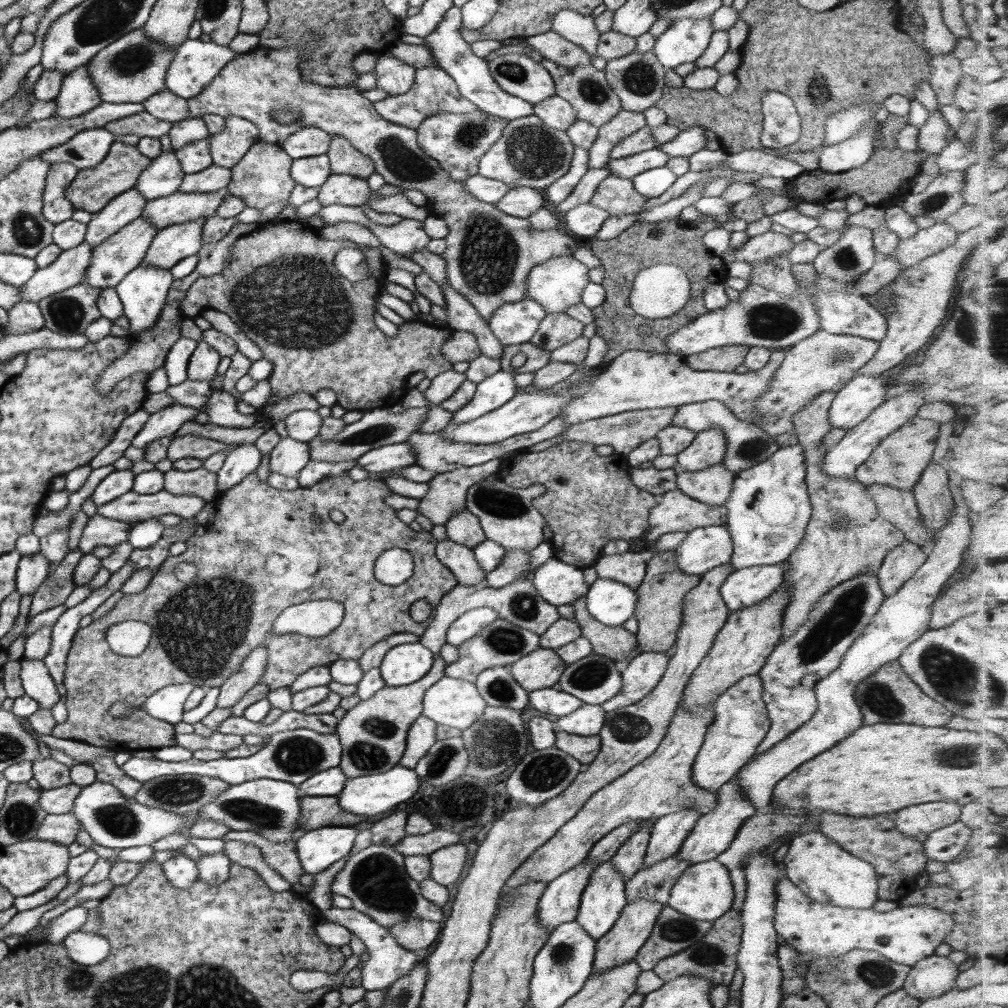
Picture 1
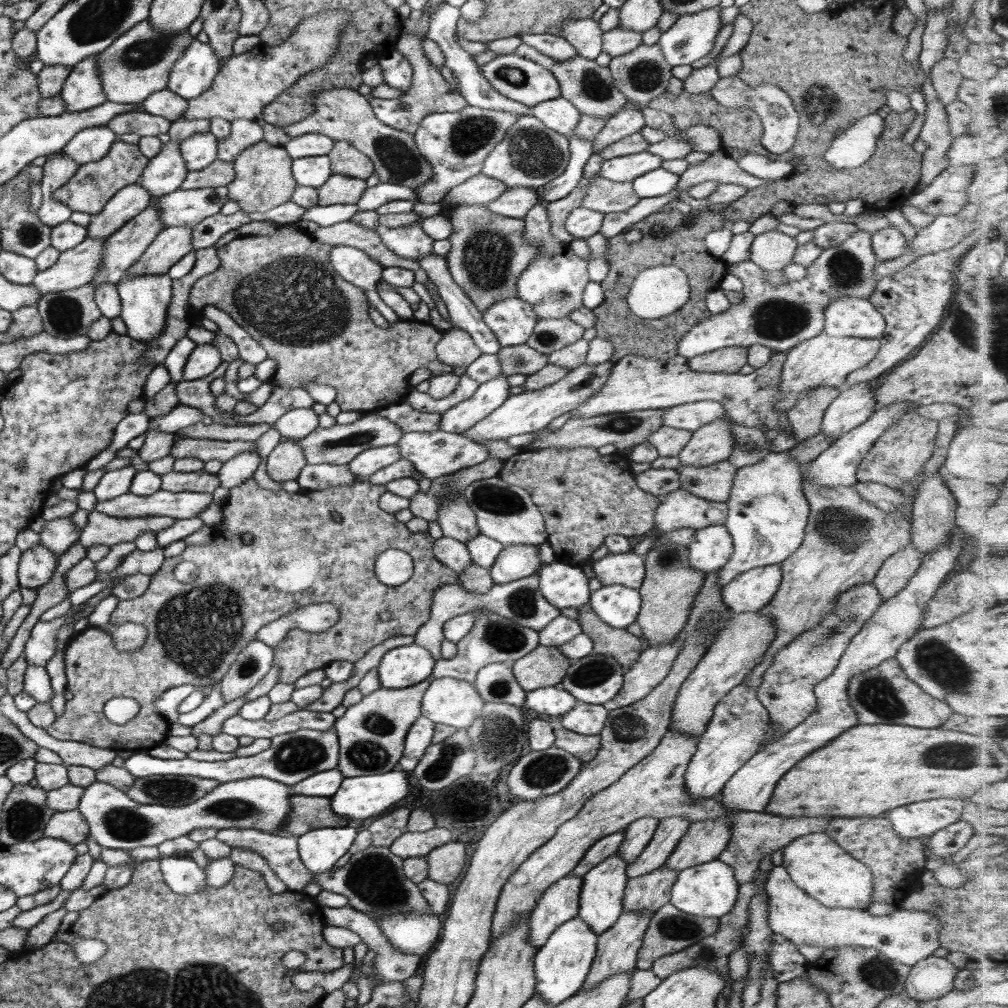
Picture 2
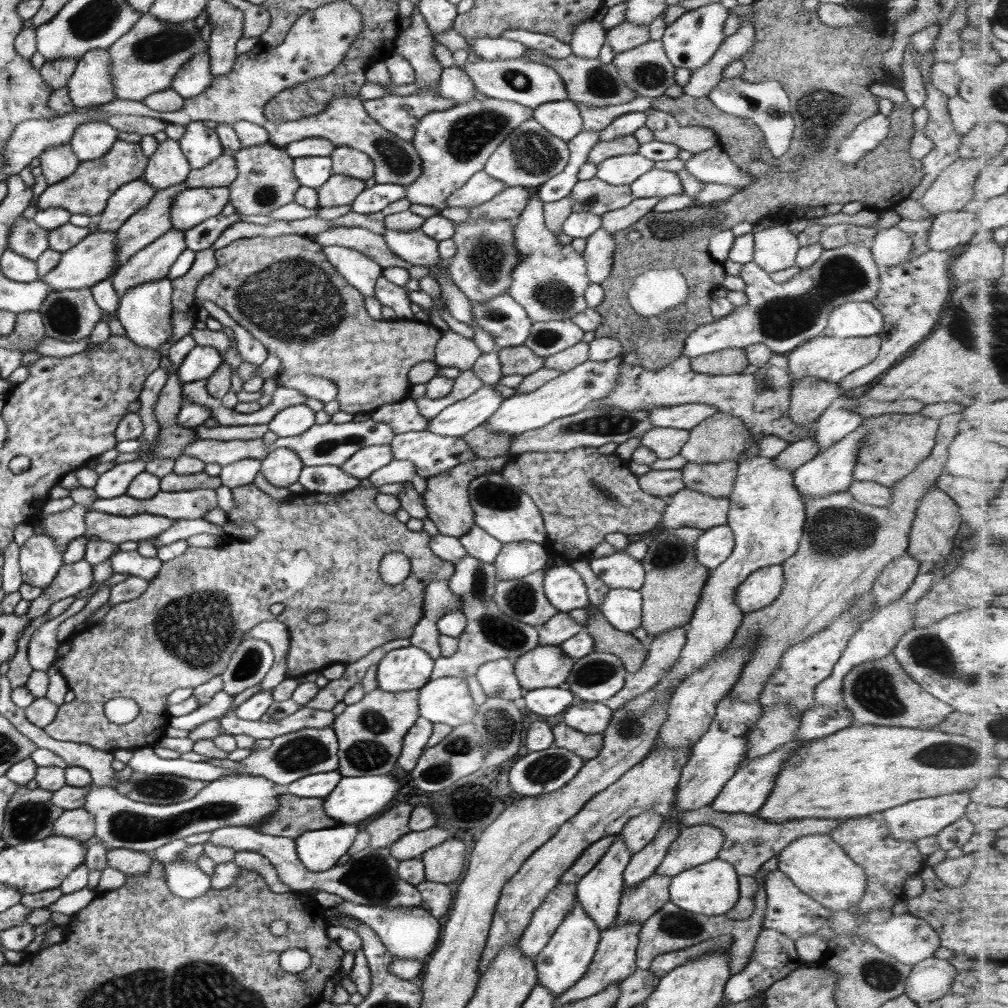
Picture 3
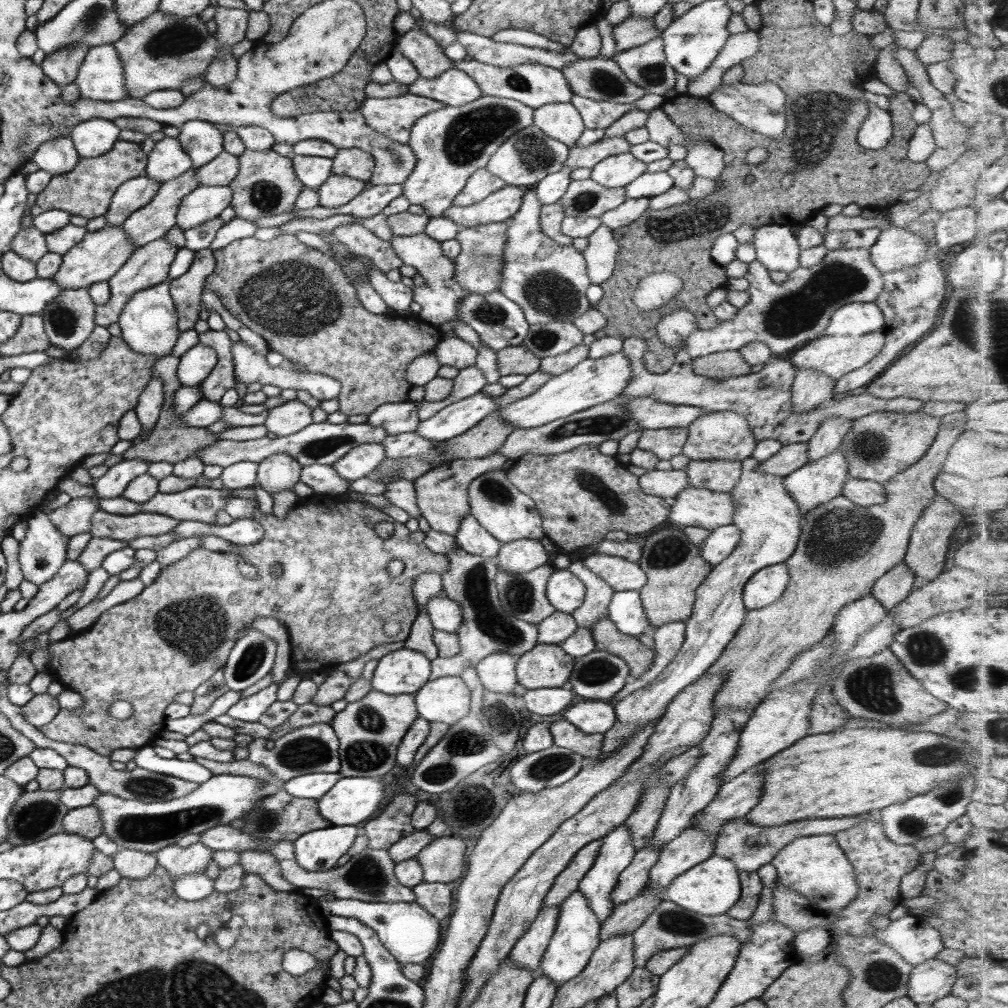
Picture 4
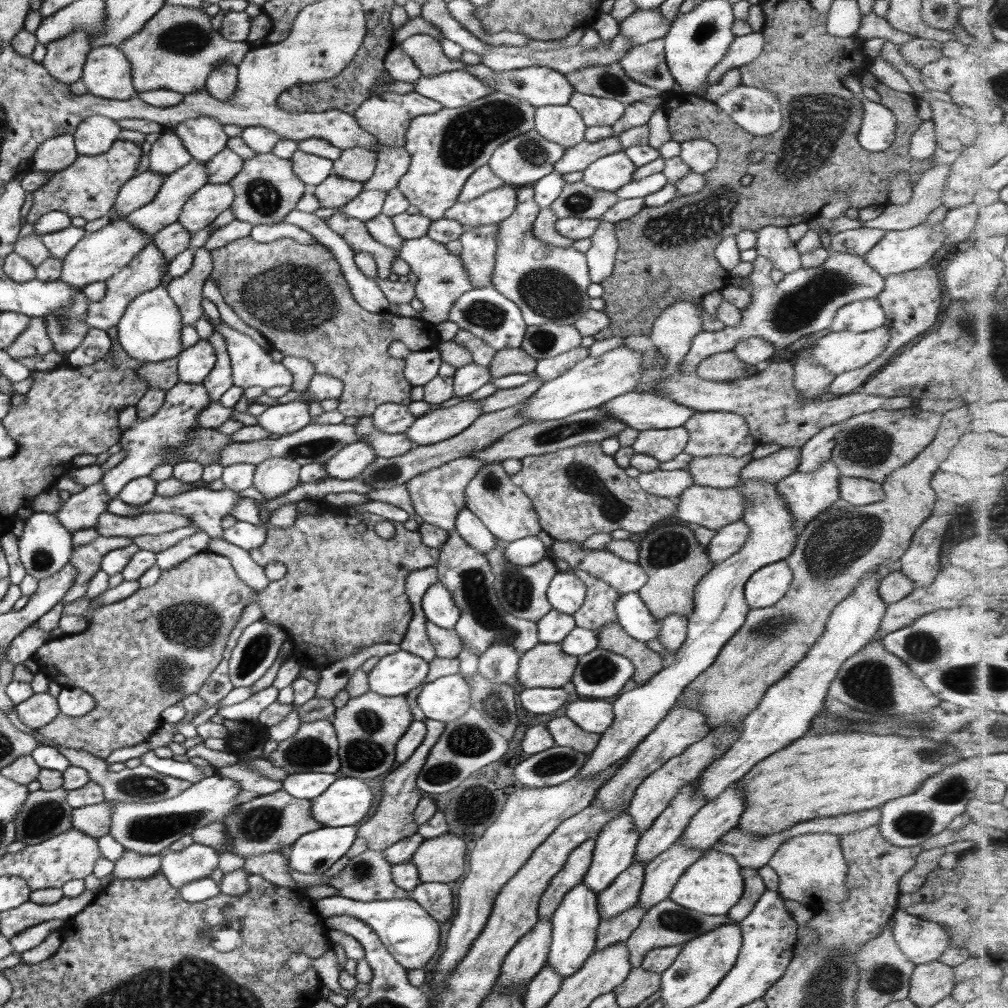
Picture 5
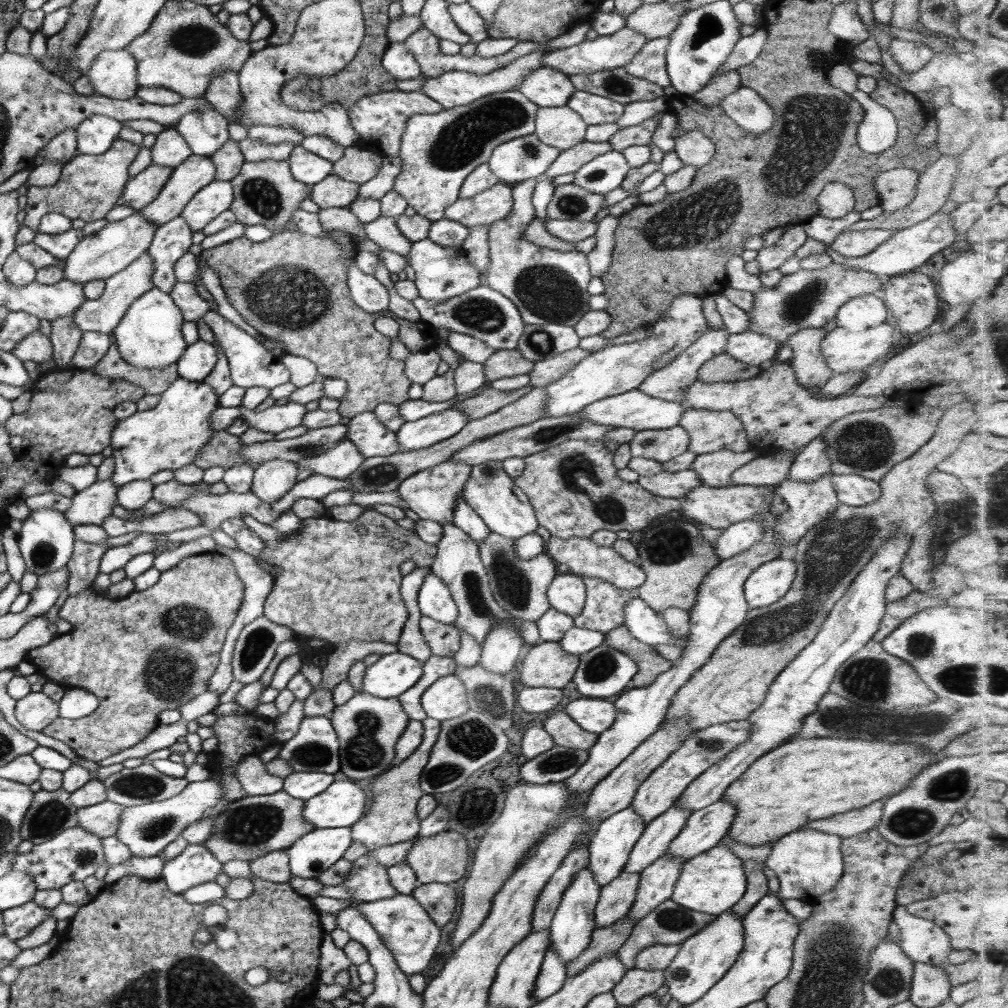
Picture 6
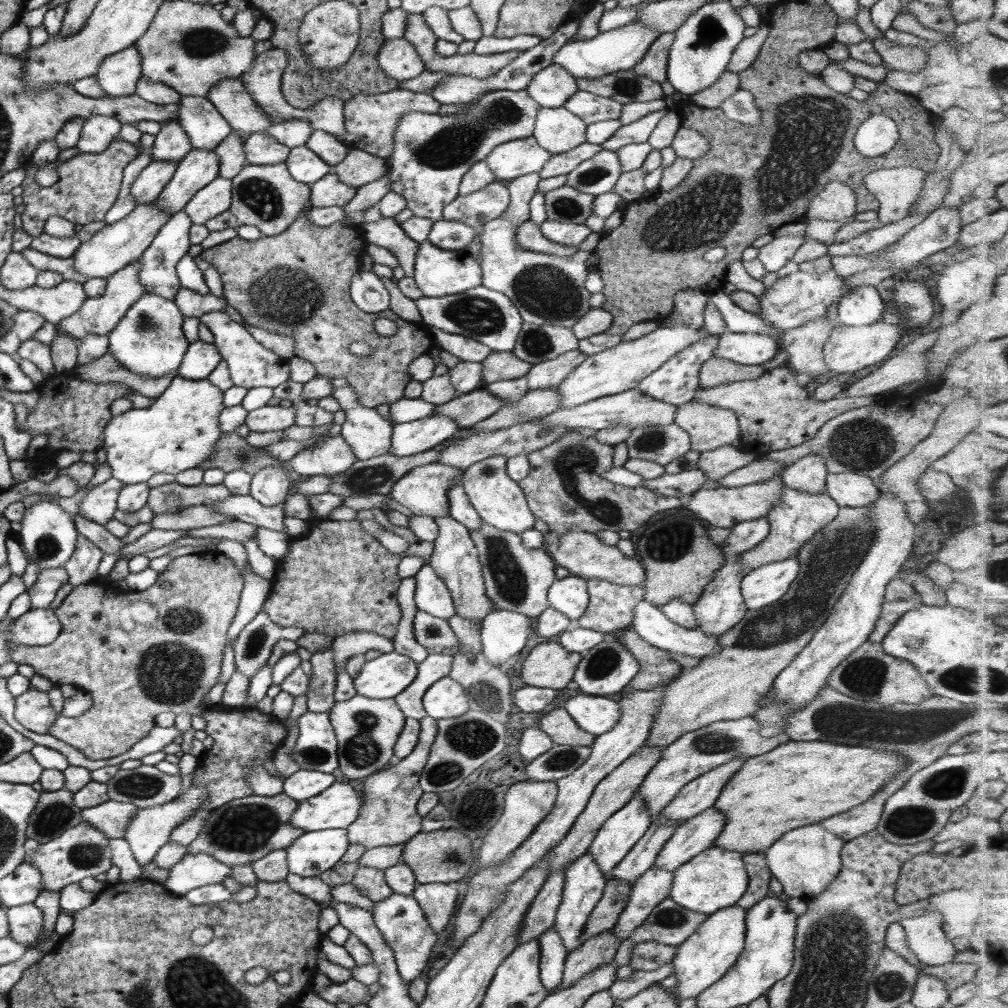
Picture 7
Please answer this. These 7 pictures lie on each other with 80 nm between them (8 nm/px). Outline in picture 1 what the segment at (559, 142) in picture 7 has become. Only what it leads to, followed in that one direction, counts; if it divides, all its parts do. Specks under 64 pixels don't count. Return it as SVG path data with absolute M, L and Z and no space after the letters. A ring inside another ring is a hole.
M558 95L551 96L535 104L533 113L545 125L556 130L567 131L577 119L572 105Z

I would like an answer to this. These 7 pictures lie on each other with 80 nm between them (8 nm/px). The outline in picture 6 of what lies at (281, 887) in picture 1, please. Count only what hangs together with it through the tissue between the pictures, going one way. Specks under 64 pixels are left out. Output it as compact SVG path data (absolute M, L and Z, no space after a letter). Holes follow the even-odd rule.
M285 850L272 851L250 861L250 872L254 877L273 883L288 883L292 880L289 856Z

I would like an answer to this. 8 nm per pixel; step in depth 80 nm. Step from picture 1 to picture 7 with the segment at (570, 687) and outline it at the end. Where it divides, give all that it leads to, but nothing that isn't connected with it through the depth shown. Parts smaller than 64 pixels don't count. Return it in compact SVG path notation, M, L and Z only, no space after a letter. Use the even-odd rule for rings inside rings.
M606 633L603 637L604 640L600 644L581 653L573 680L584 694L596 696L598 692L598 696L618 698L628 689L629 682L639 671L639 664L635 656L617 639L616 633Z

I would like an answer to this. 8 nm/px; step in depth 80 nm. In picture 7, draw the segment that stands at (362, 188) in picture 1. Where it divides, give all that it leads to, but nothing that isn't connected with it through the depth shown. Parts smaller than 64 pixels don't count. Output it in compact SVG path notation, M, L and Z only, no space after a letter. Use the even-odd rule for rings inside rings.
M332 172L312 183L310 187L311 197L309 200L311 206L316 208L327 206L343 207L356 194L356 188L340 182L338 176Z

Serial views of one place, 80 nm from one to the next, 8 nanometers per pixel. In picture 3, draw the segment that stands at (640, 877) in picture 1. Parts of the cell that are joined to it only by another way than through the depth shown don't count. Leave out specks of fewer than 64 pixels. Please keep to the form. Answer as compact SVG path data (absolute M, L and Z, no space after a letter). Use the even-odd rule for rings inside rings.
M654 874L641 882L636 888L627 888L627 891L623 893L620 899L616 920L609 928L614 928L617 924L622 924L623 922L644 922L649 916L658 912L669 901L669 886L671 881L672 877Z

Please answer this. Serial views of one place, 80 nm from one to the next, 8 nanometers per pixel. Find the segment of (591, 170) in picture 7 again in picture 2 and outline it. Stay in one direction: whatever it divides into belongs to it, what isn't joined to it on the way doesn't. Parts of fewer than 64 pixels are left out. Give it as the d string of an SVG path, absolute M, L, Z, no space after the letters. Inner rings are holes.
M646 150L626 156L617 156L610 160L604 159L599 176L612 182L632 182L635 178L656 170L662 164L660 156Z

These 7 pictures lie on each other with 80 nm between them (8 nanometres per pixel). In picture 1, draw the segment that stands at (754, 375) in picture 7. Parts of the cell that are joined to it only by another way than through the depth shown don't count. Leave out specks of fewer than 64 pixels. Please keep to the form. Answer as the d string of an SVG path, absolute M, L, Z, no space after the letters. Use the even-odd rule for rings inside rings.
M730 344L729 346L711 348L698 354L692 354L684 359L691 369L734 372L738 366L743 364L748 351L749 347L747 345Z

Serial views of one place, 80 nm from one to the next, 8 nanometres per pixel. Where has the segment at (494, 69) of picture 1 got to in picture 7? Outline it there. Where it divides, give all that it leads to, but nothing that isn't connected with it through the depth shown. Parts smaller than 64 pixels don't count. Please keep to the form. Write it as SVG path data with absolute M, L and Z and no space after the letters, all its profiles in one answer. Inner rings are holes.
M552 63L537 72L525 88L540 107L558 108L578 92L576 77L565 68Z

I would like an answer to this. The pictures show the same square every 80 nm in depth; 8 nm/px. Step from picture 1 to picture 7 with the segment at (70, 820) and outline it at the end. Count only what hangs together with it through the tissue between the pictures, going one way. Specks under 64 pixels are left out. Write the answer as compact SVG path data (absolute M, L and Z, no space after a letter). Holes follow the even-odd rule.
M108 800L80 810L83 821L103 832L109 839L124 836L136 811L138 807L134 804L116 802L116 800Z

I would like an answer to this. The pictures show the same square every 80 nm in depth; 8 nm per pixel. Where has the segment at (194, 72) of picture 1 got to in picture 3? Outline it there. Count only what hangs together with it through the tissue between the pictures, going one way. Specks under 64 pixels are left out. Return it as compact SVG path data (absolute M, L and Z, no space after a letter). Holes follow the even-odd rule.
M208 50L196 53L176 73L170 88L174 89L183 98L194 98L211 83L210 55Z

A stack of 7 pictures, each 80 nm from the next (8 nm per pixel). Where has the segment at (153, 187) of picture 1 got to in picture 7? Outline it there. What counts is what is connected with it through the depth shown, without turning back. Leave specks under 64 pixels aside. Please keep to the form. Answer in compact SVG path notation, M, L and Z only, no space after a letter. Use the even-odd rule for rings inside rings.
M177 120L163 123L150 148L153 160L178 163L193 149L192 143Z

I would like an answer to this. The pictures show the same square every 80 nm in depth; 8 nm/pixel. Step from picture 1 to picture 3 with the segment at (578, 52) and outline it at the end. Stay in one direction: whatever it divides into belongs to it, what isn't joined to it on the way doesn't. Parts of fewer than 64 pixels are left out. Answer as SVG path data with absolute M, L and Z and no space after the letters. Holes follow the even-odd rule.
M508 29L501 34L501 37L506 40L517 40L524 44L524 47L541 51L544 55L554 59L564 59L572 55L570 44L544 33L530 32L524 29Z

